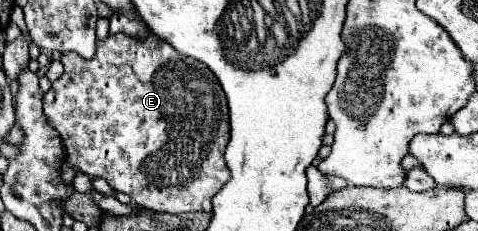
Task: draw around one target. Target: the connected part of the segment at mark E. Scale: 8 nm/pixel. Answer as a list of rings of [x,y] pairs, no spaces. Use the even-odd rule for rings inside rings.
[[[111,34],[105,40],[97,40],[97,52],[91,60],[79,58],[75,52],[65,52],[61,56],[61,64],[65,66],[65,72],[61,74],[59,80],[51,84],[49,92],[43,96],[43,112],[49,118],[49,124],[61,134],[71,166],[85,172],[89,178],[97,178],[97,176],[105,178],[113,190],[129,194],[133,204],[153,212],[167,212],[167,214],[183,214],[183,212],[199,212],[199,210],[211,212],[213,208],[211,198],[231,178],[231,172],[223,158],[225,146],[229,142],[229,110],[227,110],[227,100],[225,100],[225,92],[221,84],[217,82],[215,74],[205,64],[179,54],[171,44],[155,38],[153,34],[149,34],[143,40],[131,38],[127,34]]]

